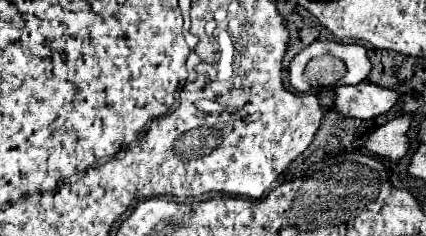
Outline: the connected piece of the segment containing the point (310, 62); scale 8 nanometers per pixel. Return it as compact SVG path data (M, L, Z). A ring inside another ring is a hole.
M315 41L305 47L299 55L293 57L289 65L289 83L295 91L309 91L315 87L333 87L333 85L357 85L371 71L371 63L363 45L345 45L335 41Z

